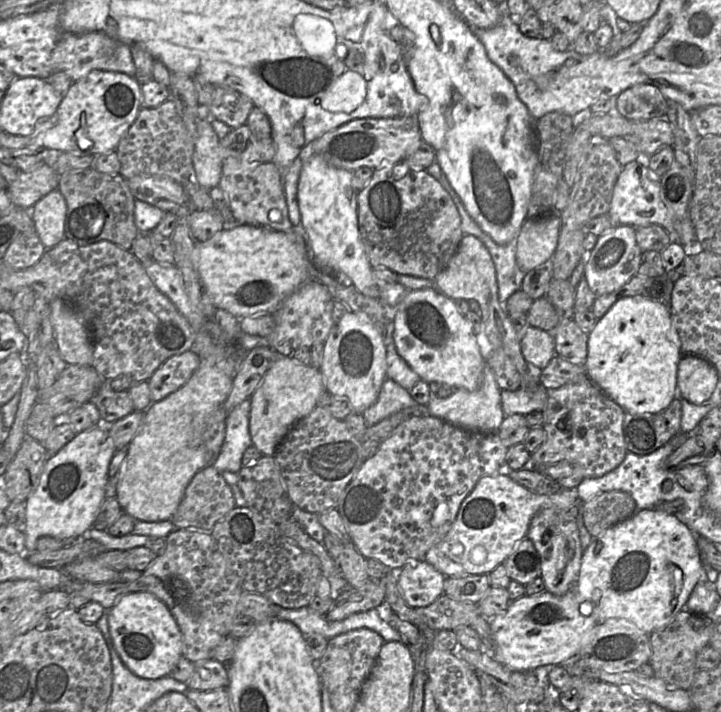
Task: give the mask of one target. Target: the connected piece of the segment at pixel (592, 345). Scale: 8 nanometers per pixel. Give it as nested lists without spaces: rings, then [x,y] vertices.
[[[624,297],[598,319],[588,335],[584,368],[590,380],[624,411],[632,414],[655,414],[674,400],[678,363],[682,356],[680,339],[670,310],[657,299]]]

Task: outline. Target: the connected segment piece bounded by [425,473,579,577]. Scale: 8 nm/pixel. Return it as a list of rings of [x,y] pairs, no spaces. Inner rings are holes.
[[[505,474],[483,476],[462,501],[449,531],[427,551],[425,560],[445,577],[489,574],[504,562],[520,540],[527,537],[531,519],[537,512],[545,508],[567,511],[578,501],[578,496],[577,488],[564,488],[558,493],[542,495],[530,491]]]

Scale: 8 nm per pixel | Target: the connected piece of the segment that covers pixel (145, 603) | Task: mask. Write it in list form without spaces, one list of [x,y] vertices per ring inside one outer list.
[[[133,592],[107,611],[109,633],[124,665],[144,679],[170,676],[182,656],[182,633],[166,604],[152,593]]]

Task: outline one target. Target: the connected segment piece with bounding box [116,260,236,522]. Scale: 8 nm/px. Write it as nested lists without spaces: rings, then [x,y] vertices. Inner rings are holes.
[[[154,260],[142,265],[154,285],[188,320],[195,333],[191,350],[200,359],[198,369],[182,387],[164,399],[153,402],[145,410],[141,428],[127,446],[116,498],[123,513],[136,520],[157,522],[171,519],[194,475],[209,465],[204,443],[207,419],[227,399],[236,373],[236,363],[229,356],[226,344],[216,343],[205,329],[207,319],[192,304],[179,269],[175,265],[164,265]]]

